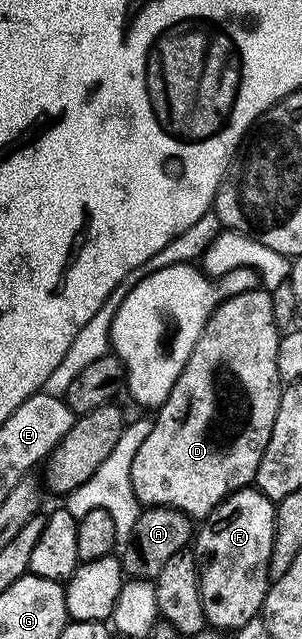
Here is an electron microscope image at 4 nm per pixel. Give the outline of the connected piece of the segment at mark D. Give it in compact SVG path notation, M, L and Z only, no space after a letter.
M261 287L232 295L215 307L168 399L157 406L158 417L153 418L154 426L148 431L148 439L140 443L136 459L132 459L130 478L139 506L159 505L178 509L191 519L205 519L229 493L254 485L264 447L268 447L268 439L272 439L272 423L276 423L280 392L276 371L279 336L280 328L273 319L272 299Z

